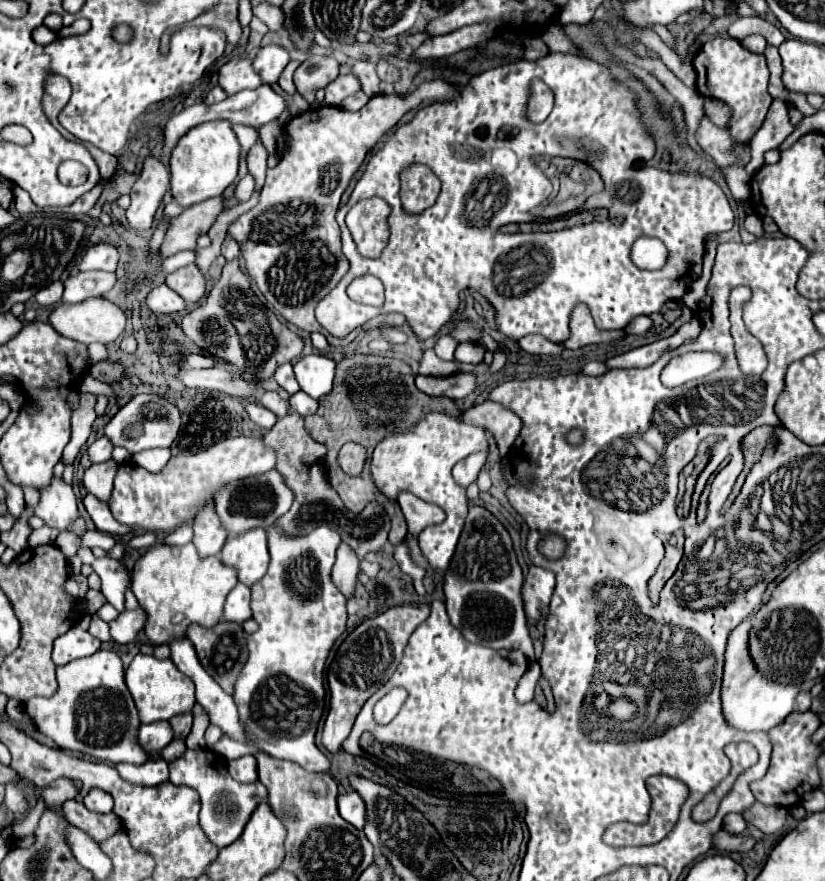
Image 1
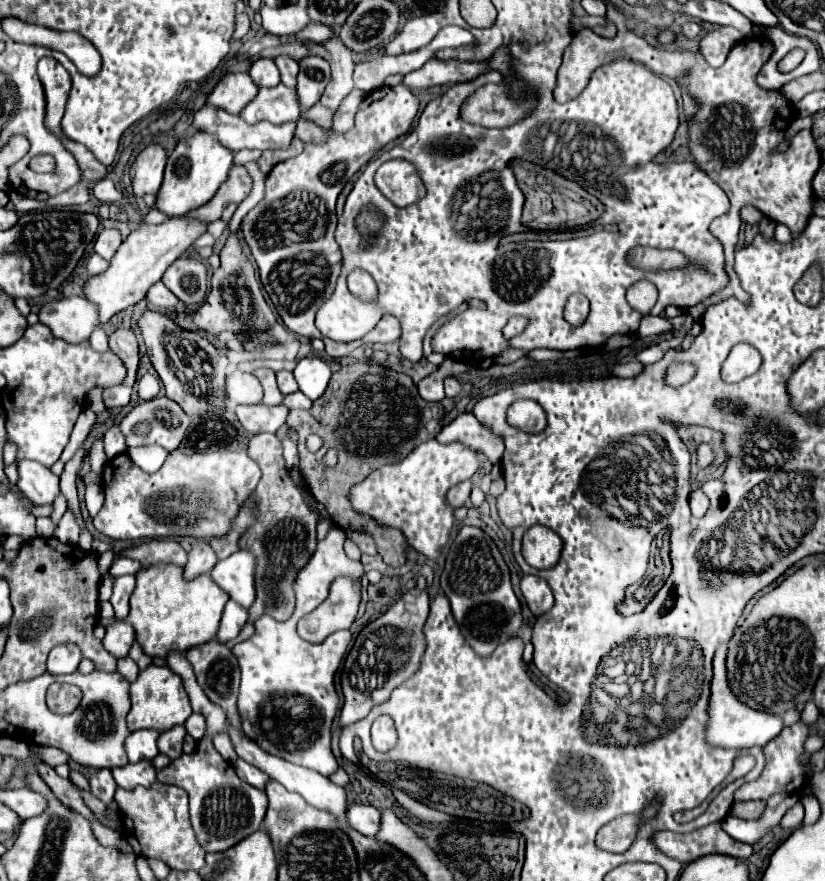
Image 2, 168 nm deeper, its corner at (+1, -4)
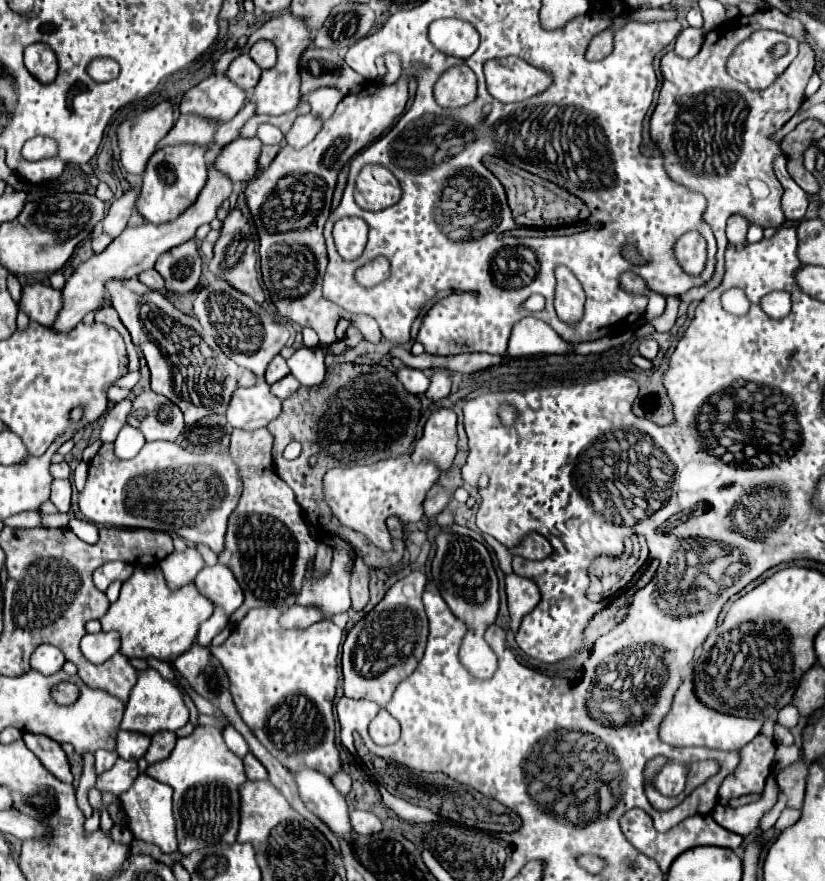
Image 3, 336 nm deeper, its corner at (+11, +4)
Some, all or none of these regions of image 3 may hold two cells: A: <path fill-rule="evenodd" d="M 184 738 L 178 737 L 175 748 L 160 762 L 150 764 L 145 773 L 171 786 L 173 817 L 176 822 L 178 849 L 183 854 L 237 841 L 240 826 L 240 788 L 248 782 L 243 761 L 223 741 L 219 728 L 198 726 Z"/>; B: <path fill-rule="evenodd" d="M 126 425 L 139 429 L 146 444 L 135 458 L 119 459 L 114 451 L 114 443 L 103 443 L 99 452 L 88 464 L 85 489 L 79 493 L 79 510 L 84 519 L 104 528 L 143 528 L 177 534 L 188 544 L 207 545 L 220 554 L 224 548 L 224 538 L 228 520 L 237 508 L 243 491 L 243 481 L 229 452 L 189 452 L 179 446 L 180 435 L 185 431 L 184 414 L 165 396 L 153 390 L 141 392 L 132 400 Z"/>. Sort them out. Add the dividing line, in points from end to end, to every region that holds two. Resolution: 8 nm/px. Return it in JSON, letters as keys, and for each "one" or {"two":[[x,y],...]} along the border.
{"A":"one","B":{"two":[[176,441],[156,440],[146,442]]}}

